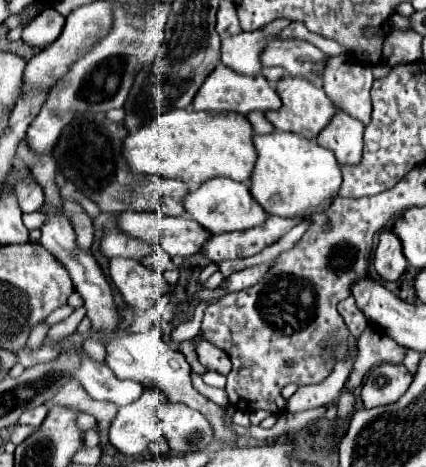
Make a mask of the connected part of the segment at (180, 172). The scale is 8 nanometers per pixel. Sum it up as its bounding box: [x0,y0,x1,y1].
[124,109,256,189]

